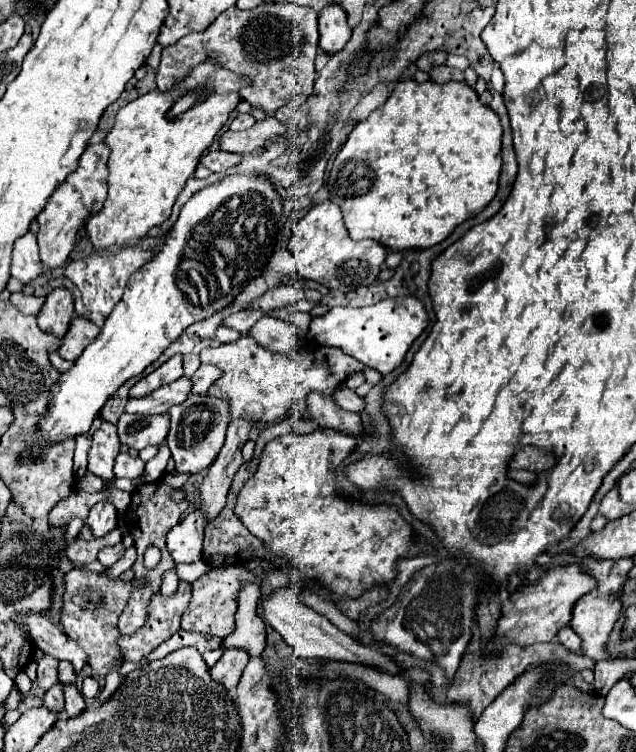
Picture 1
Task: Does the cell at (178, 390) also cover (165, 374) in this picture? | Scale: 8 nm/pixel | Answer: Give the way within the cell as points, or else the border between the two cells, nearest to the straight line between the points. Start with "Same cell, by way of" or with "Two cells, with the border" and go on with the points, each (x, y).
Two cells, with the border (130, 398), (150, 395), (155, 389), (184, 377)

